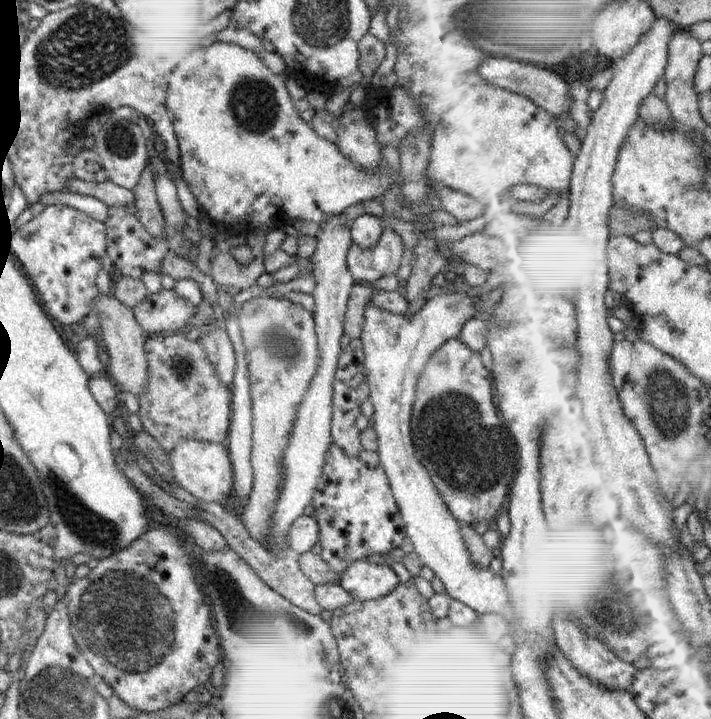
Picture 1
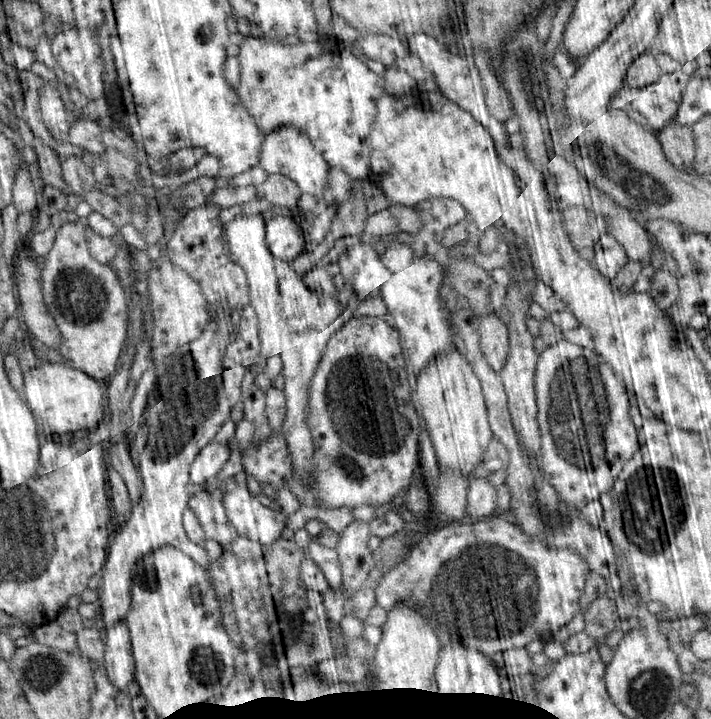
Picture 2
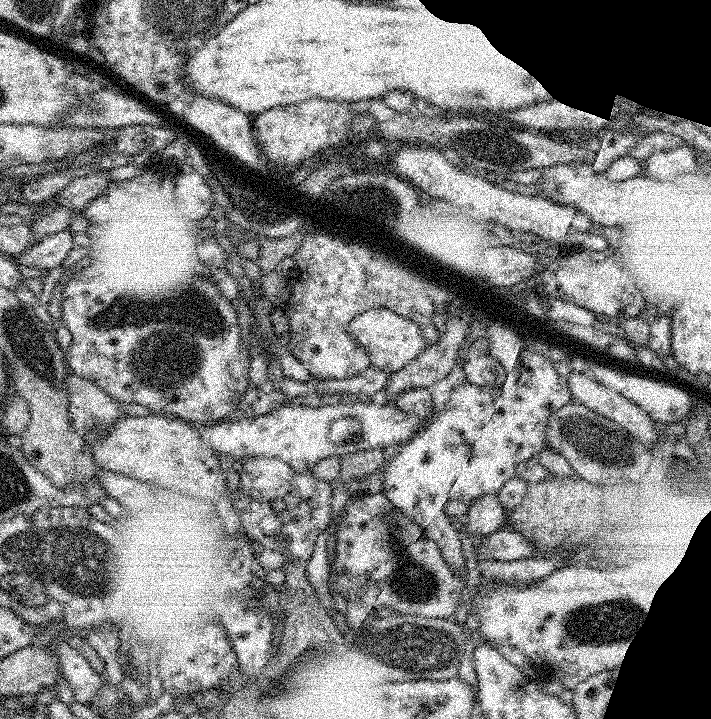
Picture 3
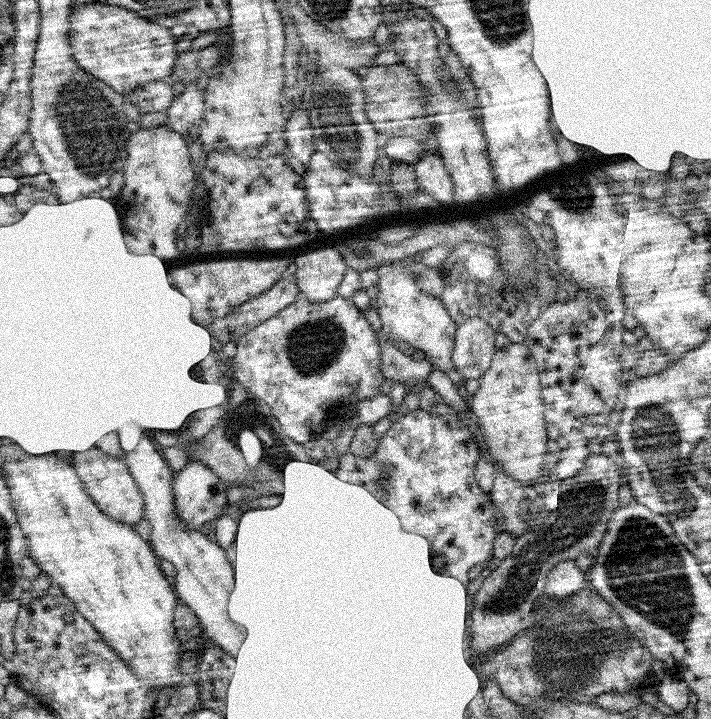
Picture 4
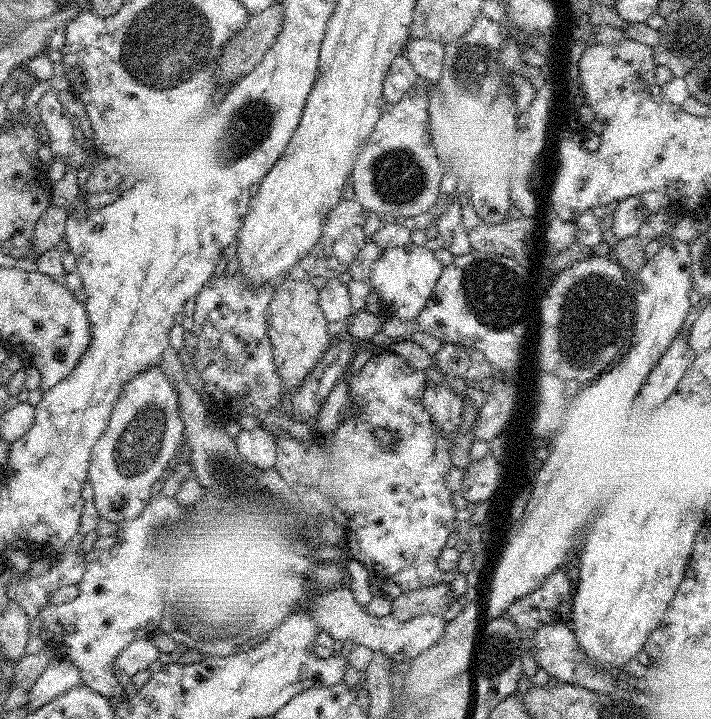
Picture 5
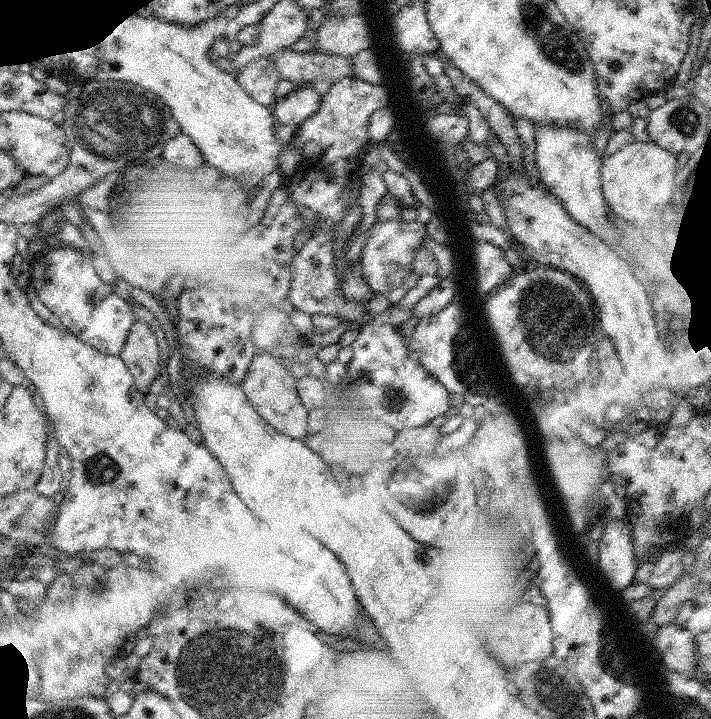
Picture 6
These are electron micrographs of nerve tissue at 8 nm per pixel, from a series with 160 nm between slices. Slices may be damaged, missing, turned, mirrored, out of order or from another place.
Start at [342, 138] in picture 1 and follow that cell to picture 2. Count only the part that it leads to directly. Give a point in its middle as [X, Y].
[285, 151]

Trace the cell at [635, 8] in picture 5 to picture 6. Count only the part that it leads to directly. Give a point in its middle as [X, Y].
[704, 610]

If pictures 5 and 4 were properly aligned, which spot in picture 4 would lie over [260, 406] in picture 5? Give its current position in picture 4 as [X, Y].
[546, 468]

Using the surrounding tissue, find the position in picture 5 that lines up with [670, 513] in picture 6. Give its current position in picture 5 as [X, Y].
[642, 103]

